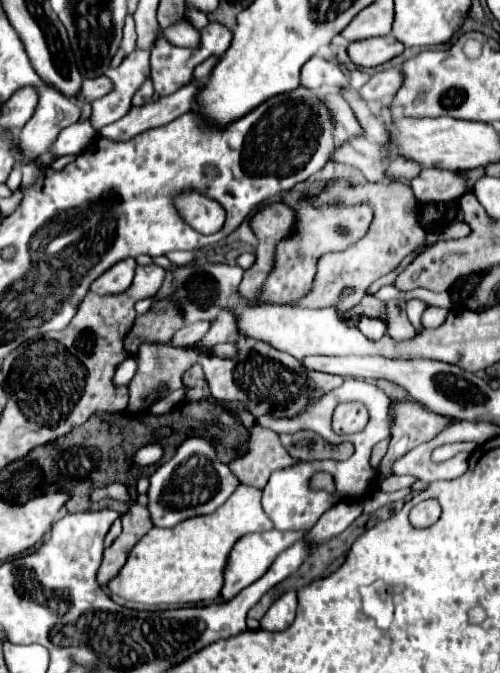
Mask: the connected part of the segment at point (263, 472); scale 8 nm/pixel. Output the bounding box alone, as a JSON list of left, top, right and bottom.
[228,425,298,489]

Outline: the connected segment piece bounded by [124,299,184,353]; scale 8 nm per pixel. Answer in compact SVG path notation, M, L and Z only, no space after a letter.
M156 301L148 313L136 317L124 339L124 347L136 353L142 343L168 343L182 325L182 315L172 301Z

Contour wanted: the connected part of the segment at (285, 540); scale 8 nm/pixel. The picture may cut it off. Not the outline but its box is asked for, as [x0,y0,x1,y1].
[222,531,306,601]

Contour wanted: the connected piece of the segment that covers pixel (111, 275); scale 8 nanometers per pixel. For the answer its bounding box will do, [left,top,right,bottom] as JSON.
[90,259,136,295]

